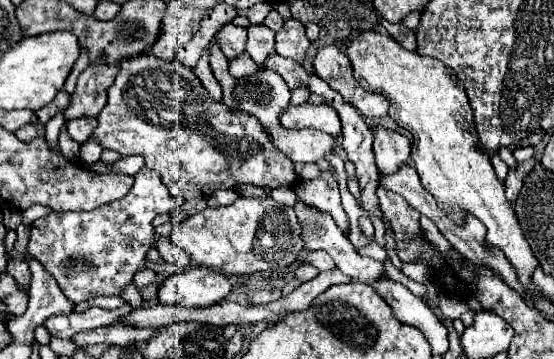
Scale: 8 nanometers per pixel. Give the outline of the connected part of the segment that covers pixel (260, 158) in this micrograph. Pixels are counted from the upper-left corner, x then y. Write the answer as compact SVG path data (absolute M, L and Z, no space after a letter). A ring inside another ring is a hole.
M145 54L123 60L115 82L109 86L109 100L99 114L99 124L89 138L101 144L101 148L115 150L123 156L143 156L145 166L159 172L163 184L179 202L191 200L193 196L211 196L217 188L253 184L273 190L293 186L298 180L293 162L271 144L271 136L265 132L261 122L245 112L241 112L241 116L233 116L225 104L209 100L209 94L197 76L179 60L163 62Z

